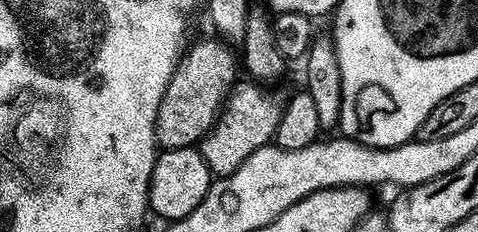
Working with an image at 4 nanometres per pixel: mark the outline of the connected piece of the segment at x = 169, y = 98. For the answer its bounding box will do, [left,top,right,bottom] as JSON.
[156,37,238,151]

